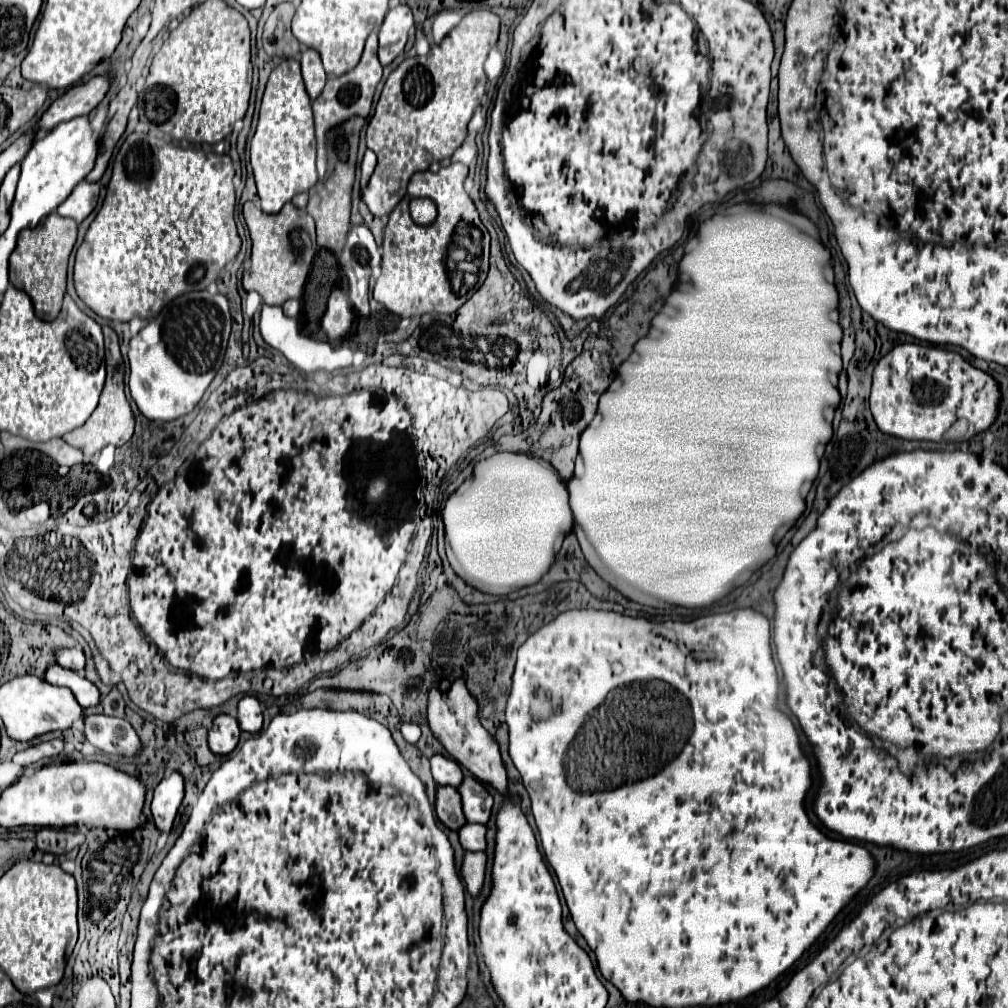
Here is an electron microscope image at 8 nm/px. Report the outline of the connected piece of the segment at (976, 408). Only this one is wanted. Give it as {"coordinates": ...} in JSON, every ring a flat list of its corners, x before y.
{"coordinates":[[903,343,875,365,869,405,877,427,887,435,949,443,985,431,997,417,999,399,995,379,969,365,959,353,936,345]]}

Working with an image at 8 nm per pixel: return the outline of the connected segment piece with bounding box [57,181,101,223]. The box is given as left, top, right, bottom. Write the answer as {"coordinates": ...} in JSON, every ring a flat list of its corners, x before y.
{"coordinates":[[79,183,79,187,69,195,67,201,63,201,57,207,57,213,61,217,71,217,77,223,81,223,97,205,97,197,99,197,99,183]]}

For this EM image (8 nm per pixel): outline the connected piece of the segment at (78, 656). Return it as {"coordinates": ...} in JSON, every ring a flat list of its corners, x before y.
{"coordinates":[[65,647,65,649,55,649,55,663,73,671,83,671,85,667,85,655,83,649,79,647]]}

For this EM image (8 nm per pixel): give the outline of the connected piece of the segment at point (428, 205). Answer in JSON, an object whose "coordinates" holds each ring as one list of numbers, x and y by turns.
{"coordinates":[[426,198,422,201,411,201,411,217,415,223,419,225,427,225,433,223,433,219,437,217,437,207,435,203]]}

